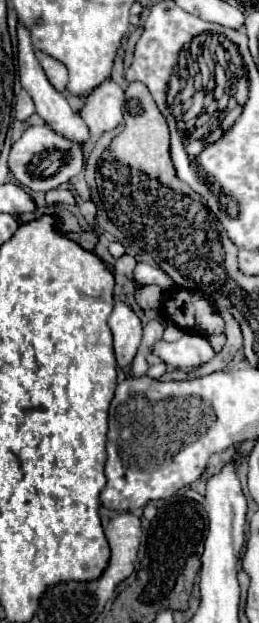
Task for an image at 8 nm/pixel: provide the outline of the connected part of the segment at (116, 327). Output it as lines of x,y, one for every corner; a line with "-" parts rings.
115,297
115,307
113,307
113,313
107,323
113,333
117,365
125,367
133,361
133,357
141,345
141,335
143,335
141,319
133,313
133,309
127,303
123,303
119,297

